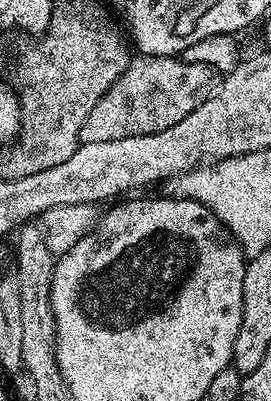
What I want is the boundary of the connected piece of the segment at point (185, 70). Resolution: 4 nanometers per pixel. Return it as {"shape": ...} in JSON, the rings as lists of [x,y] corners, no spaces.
{"shape":[[[136,55],[129,60],[126,71],[98,99],[94,111],[82,123],[83,143],[107,143],[109,139],[130,139],[134,135],[154,135],[174,127],[186,119],[190,111],[202,107],[216,93],[218,73],[206,63],[186,63],[183,56],[149,57]]]}

